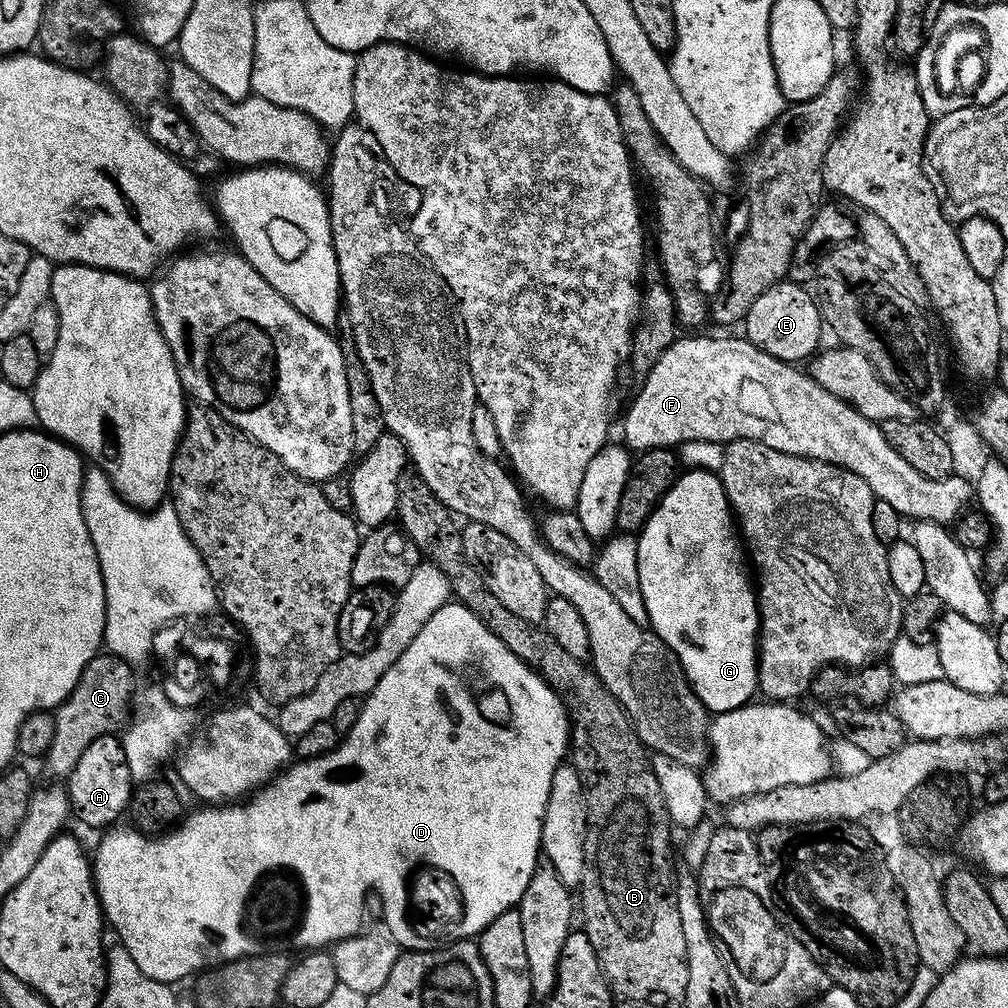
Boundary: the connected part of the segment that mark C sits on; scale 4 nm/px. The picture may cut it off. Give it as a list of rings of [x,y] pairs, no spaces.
[[[97,654],[84,667],[82,678],[78,678],[74,690],[54,712],[54,742],[50,742],[50,750],[42,757],[42,764],[48,767],[49,774],[54,776],[52,778],[67,778],[74,766],[78,766],[82,750],[86,750],[94,738],[119,733],[129,723],[132,672],[133,665],[111,654]]]

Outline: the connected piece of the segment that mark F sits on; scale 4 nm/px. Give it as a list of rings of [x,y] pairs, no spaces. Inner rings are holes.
[[[690,334],[688,338],[683,336],[677,337],[676,340],[668,347],[664,353],[653,361],[649,372],[643,377],[643,382],[636,398],[633,400],[630,408],[626,412],[622,430],[624,432],[625,445],[634,452],[648,451],[651,448],[675,447],[684,444],[686,441],[714,441],[716,443],[729,444],[736,440],[750,440],[762,442],[764,446],[770,447],[772,450],[778,450],[779,453],[790,454],[794,457],[806,457],[808,460],[825,461],[828,464],[837,465],[840,468],[848,469],[854,474],[858,474],[860,478],[868,486],[875,499],[882,500],[893,506],[894,510],[898,510],[902,518],[913,521],[930,521],[942,525],[955,521],[961,515],[962,510],[967,509],[973,501],[975,495],[975,487],[970,480],[966,480],[953,474],[946,479],[926,478],[918,473],[914,466],[906,459],[902,458],[896,450],[890,446],[889,440],[885,437],[883,427],[877,422],[866,418],[862,414],[858,414],[856,408],[851,404],[846,404],[844,400],[838,399],[836,395],[830,394],[829,391],[819,386],[815,379],[809,373],[800,372],[793,363],[784,360],[778,360],[773,355],[766,354],[765,351],[754,346],[747,340],[747,337],[738,336],[696,336],[700,334]]]

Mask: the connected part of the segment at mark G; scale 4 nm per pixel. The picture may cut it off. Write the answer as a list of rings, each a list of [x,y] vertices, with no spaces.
[[[703,470],[681,471],[640,529],[636,553],[638,582],[646,602],[648,624],[684,667],[694,694],[698,694],[698,698],[712,714],[729,712],[749,703],[755,697],[752,695],[758,692],[758,592],[750,579],[746,552],[734,523],[732,505],[728,502],[719,475]]]

